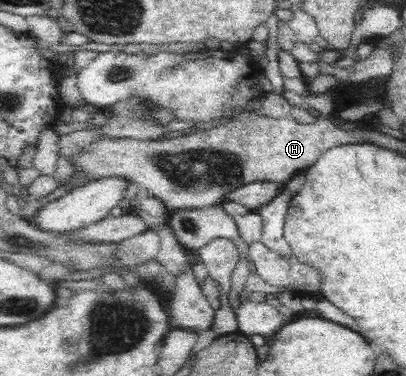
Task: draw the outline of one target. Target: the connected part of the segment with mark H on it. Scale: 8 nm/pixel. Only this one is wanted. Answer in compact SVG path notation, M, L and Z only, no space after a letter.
M242 112L238 117L229 118L219 126L213 126L209 130L187 133L183 137L155 142L155 140L135 138L110 138L98 134L93 142L86 146L85 150L77 150L70 158L72 166L71 176L67 176L61 185L48 197L42 198L39 209L49 201L55 201L72 191L75 186L73 176L79 174L83 180L99 180L108 176L122 176L128 178L141 188L145 188L148 194L162 200L169 215L181 208L205 208L218 204L226 194L235 188L249 184L256 180L273 180L285 185L296 174L313 166L321 154L328 152L335 146L347 144L362 144L360 137L354 136L333 122L332 119L317 117L315 122L305 124L290 116L273 118L262 113Z

